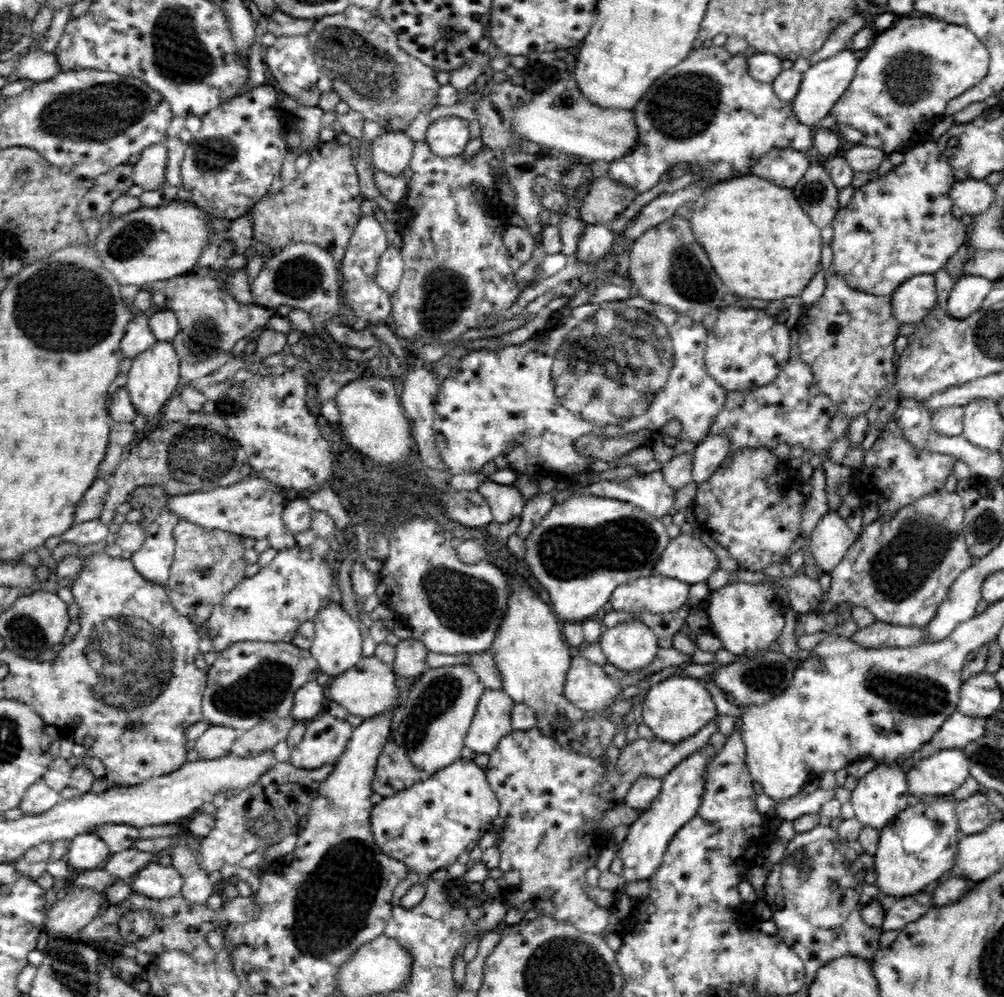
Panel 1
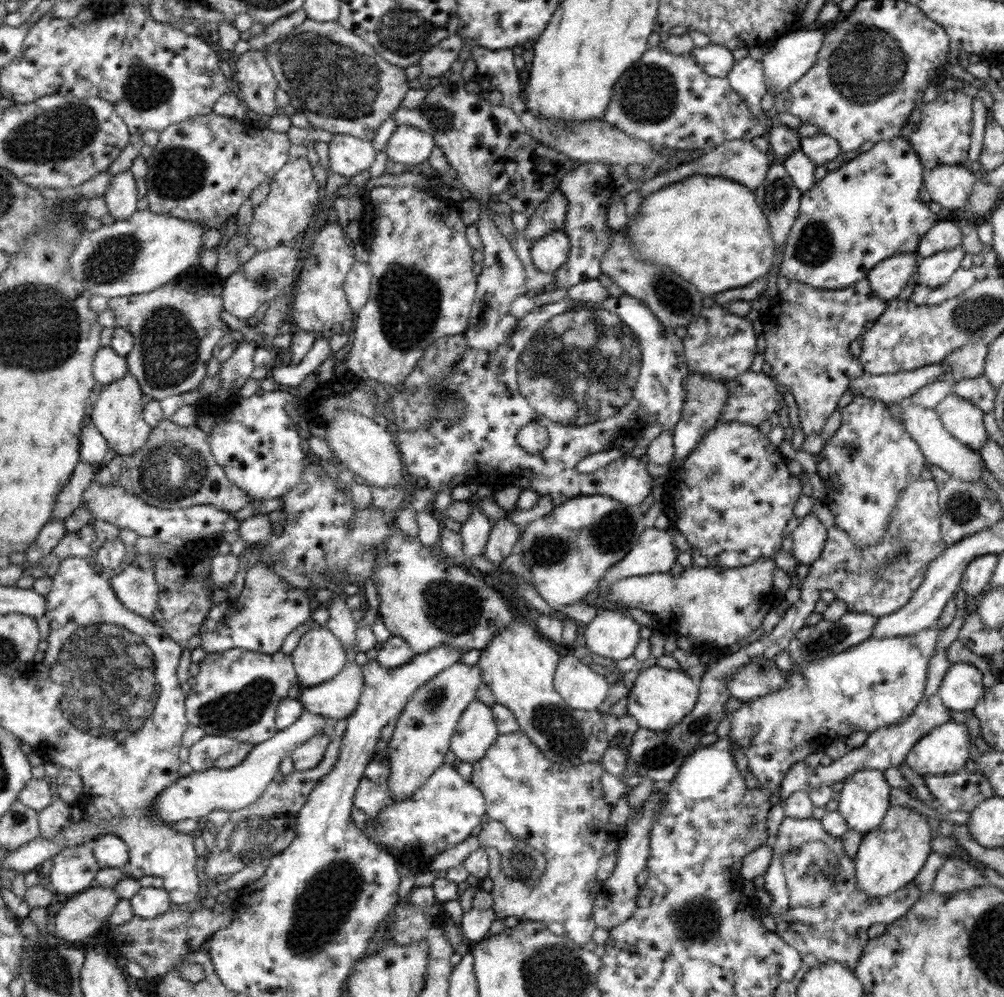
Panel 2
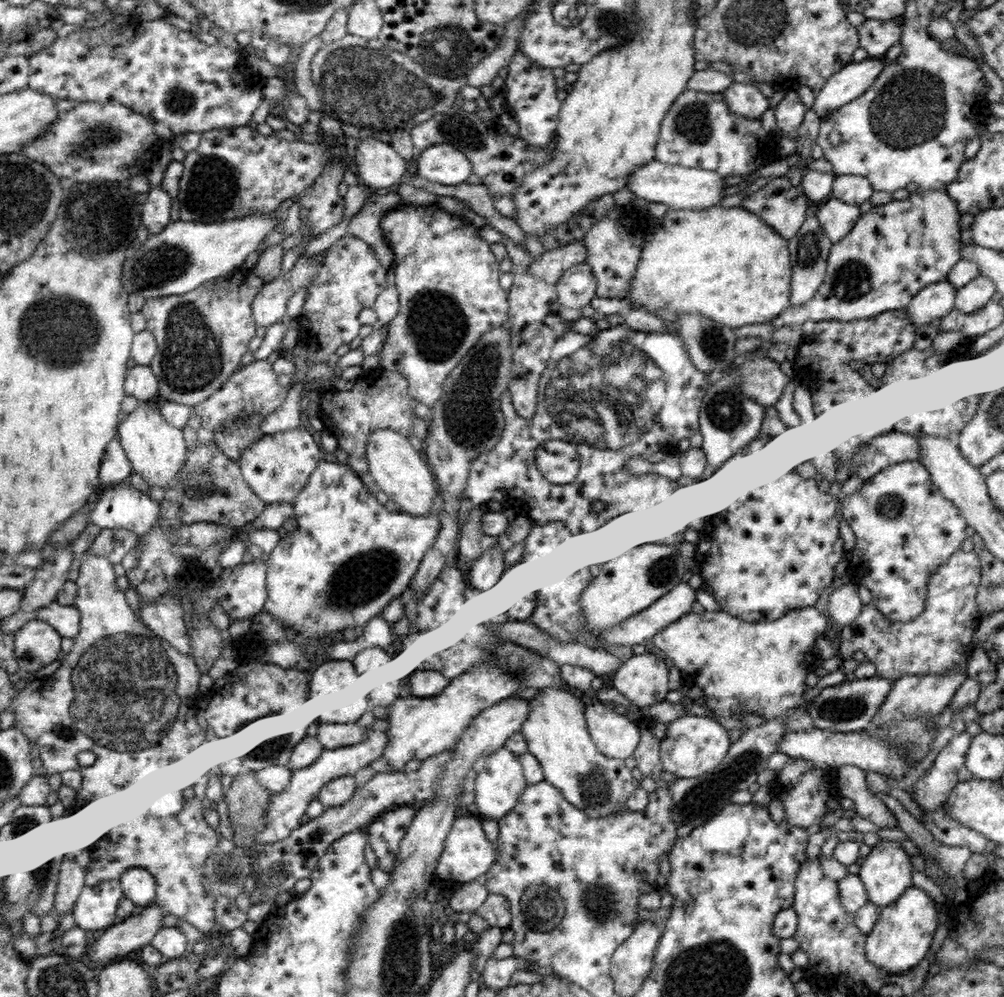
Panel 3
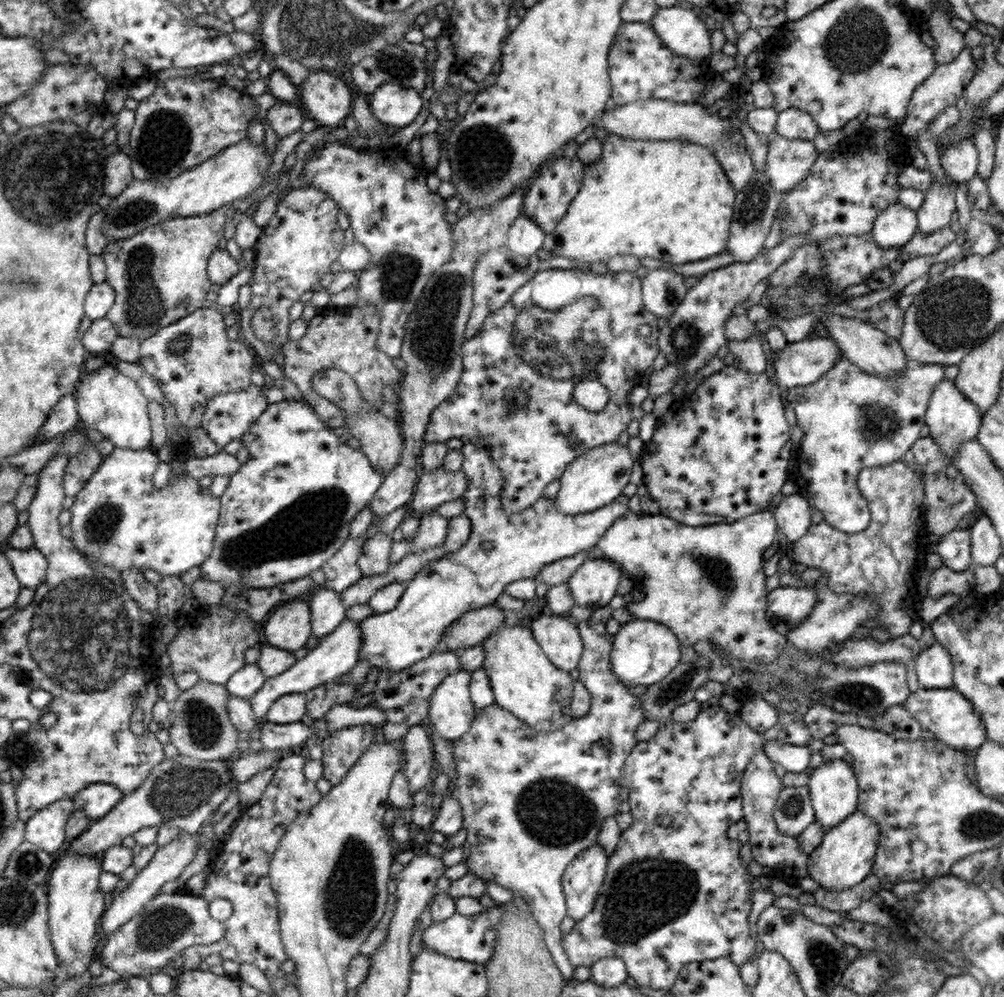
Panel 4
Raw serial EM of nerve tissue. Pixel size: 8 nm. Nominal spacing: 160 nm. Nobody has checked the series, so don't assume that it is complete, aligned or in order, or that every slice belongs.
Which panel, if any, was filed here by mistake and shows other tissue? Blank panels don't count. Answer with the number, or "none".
none

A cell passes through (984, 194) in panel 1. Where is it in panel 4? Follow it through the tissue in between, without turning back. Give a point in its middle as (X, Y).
(960, 160)

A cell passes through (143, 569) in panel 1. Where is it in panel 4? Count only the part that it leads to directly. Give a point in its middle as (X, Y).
(148, 595)

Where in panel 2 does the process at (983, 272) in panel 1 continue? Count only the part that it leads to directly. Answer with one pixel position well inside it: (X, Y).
(944, 236)

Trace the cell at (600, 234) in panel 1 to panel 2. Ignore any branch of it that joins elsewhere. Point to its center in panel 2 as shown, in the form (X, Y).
(549, 253)

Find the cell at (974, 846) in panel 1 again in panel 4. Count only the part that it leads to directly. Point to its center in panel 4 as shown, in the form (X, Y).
(1000, 771)

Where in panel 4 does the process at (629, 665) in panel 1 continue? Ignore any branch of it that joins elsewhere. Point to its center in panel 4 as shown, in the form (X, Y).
(593, 585)

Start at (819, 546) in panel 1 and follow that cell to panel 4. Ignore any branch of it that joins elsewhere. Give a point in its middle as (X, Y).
(793, 513)

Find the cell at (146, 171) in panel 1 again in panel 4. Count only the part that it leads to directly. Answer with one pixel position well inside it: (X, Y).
(120, 178)

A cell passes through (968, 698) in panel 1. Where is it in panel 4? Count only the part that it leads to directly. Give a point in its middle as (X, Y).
(934, 668)

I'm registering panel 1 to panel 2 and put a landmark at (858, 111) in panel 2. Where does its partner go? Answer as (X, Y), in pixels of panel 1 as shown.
(899, 126)

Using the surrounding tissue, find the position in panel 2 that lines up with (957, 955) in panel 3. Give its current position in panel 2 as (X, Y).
(936, 893)

